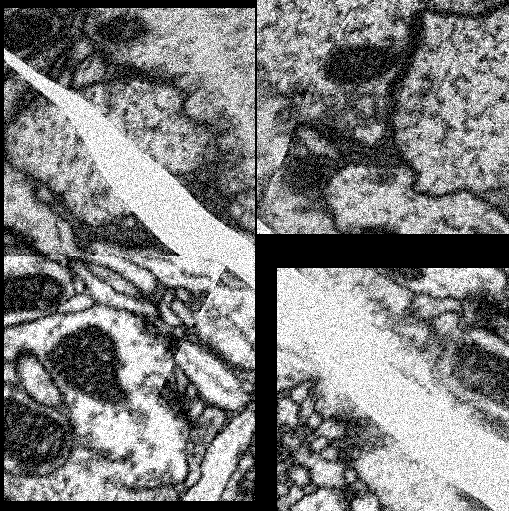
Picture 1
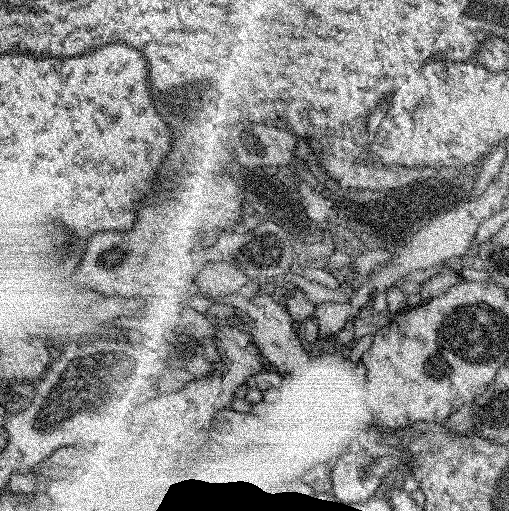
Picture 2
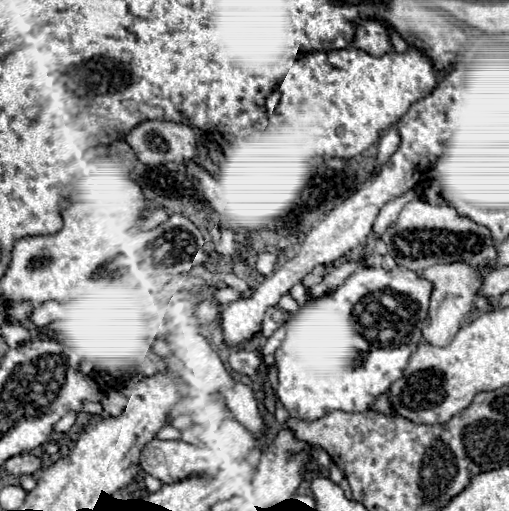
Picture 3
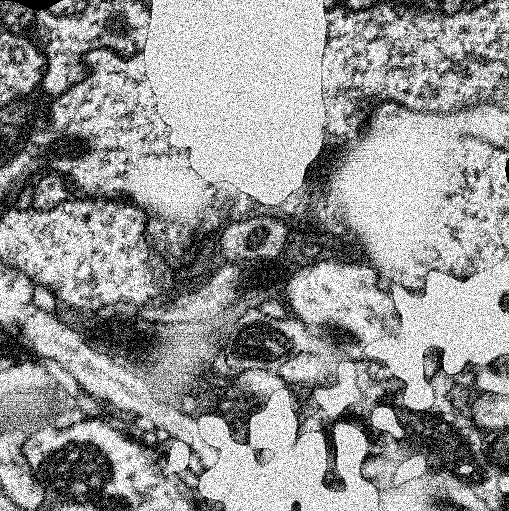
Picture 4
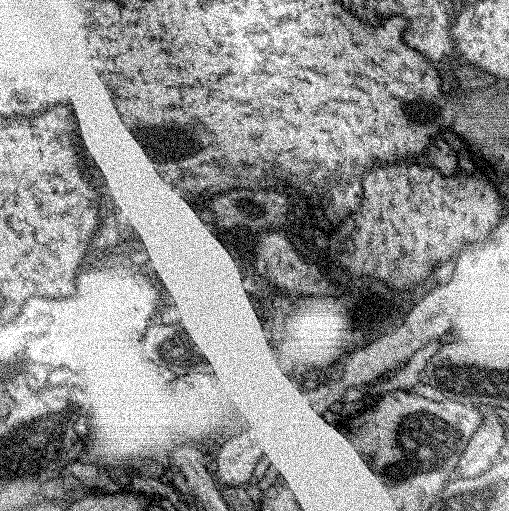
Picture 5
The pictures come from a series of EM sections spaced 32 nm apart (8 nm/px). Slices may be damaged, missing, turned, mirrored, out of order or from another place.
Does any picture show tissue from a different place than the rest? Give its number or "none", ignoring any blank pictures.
none

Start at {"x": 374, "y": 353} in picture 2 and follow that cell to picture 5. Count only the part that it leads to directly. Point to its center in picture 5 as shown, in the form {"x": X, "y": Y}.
{"x": 386, "y": 468}

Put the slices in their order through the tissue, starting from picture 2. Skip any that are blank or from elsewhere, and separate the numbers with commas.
2, 3, 4, 5, 1

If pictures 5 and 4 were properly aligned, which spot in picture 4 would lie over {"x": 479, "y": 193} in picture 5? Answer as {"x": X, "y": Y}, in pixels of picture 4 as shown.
{"x": 13, "y": 224}

